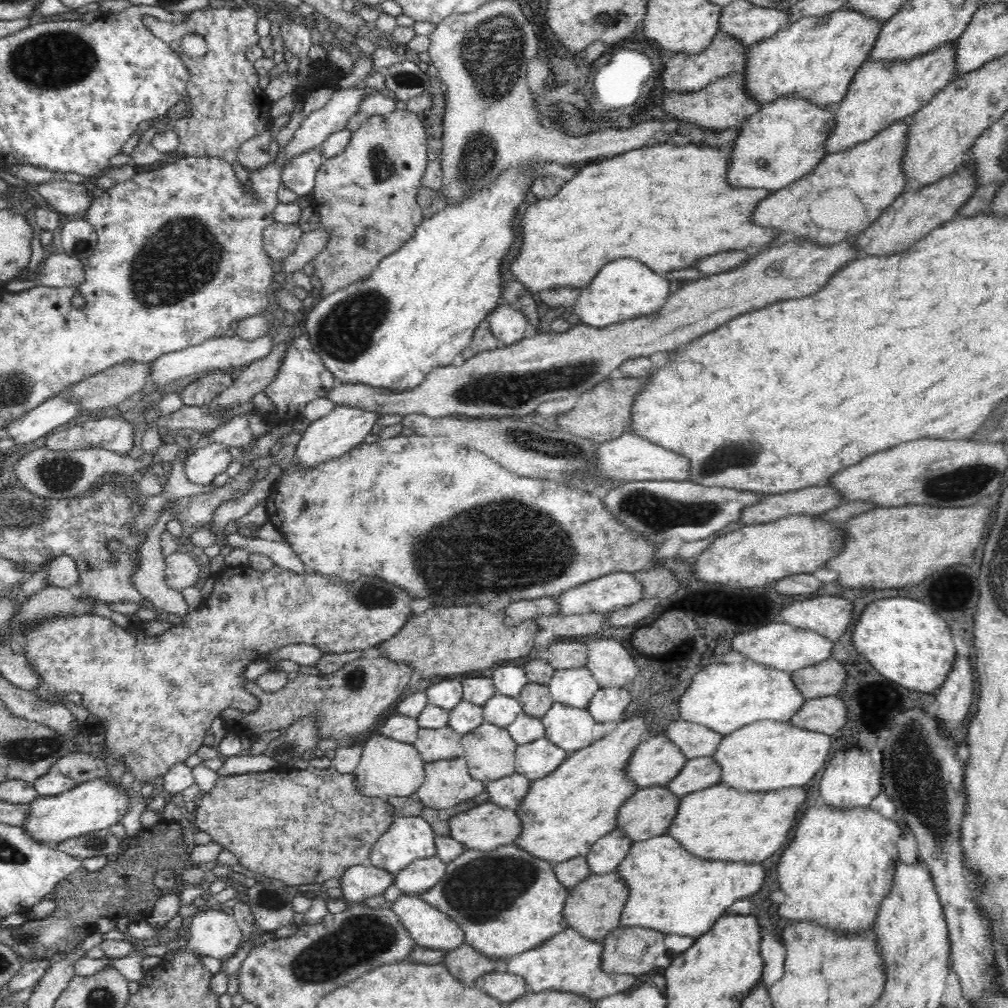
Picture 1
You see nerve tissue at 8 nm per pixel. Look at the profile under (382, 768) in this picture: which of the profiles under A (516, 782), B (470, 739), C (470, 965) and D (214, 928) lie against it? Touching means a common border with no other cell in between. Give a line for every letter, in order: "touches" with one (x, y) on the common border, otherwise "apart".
A: apart
B: apart
C: apart
D: apart

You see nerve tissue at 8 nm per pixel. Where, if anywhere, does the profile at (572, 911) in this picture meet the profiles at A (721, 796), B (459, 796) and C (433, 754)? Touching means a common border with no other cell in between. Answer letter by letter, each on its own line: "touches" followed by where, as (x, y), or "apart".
A: apart
B: apart
C: apart

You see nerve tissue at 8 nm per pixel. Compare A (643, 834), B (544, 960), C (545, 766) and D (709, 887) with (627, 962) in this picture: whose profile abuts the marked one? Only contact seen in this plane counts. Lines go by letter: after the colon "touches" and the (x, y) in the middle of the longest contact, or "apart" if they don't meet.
A: apart
B: touches (607, 970)
C: apart
D: touches (645, 927)

